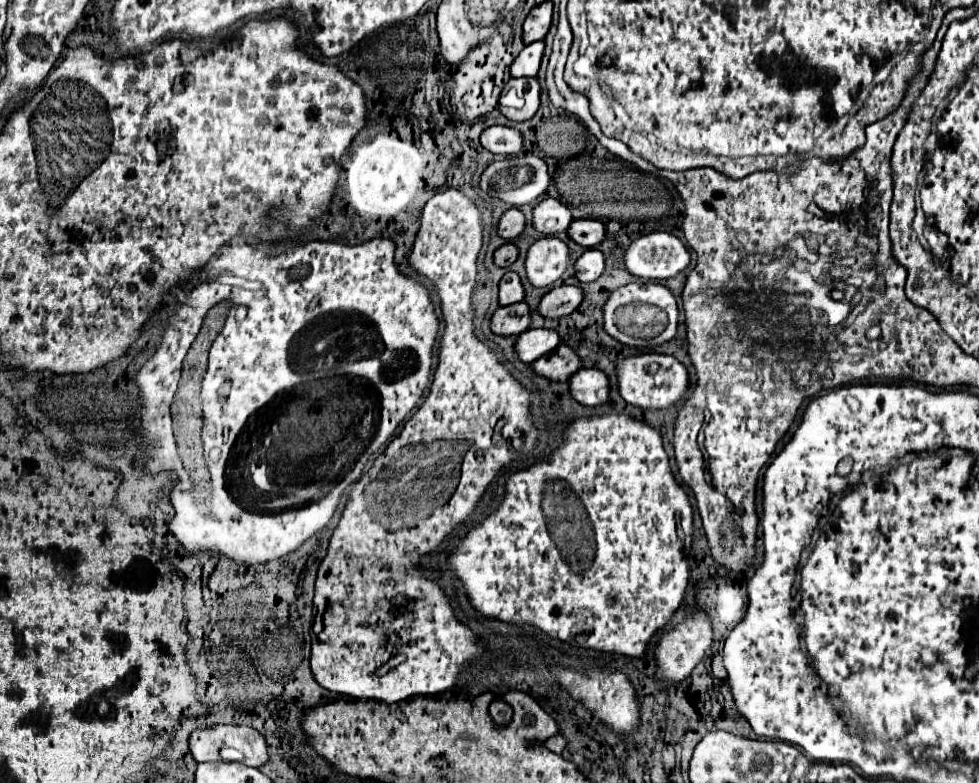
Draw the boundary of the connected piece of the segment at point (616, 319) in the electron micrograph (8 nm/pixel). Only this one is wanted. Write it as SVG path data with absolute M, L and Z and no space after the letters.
M629 283L611 293L603 307L605 331L623 345L653 347L677 337L679 309L673 293L659 283Z

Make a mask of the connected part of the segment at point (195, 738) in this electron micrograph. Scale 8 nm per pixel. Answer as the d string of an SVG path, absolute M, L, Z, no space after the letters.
M217 725L211 729L197 729L191 733L189 749L195 761L221 760L220 752L223 747L233 747L243 757L242 762L249 767L261 767L269 761L265 737L253 727L239 725Z

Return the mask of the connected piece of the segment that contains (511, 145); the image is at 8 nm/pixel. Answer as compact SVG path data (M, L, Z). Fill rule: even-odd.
M493 125L483 131L481 145L495 155L517 155L523 151L523 135L513 127Z

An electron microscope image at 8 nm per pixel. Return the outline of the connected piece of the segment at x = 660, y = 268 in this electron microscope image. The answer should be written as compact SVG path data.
M657 231L633 241L625 253L625 267L641 279L669 279L691 263L685 243L667 231Z

